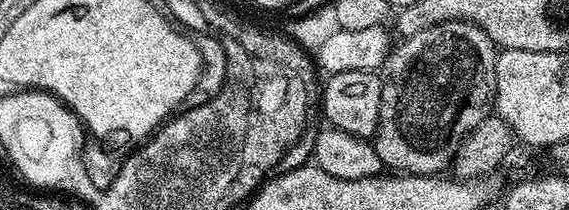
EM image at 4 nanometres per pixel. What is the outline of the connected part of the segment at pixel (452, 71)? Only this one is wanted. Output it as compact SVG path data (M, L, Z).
M455 19L428 27L393 46L381 67L382 94L378 126L372 138L383 166L402 175L429 177L449 170L462 140L492 113L496 46L481 24Z

